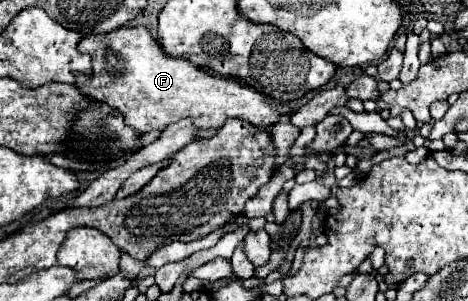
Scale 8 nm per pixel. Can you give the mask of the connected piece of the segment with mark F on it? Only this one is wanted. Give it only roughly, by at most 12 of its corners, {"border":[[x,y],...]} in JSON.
{"border":[[149,30],[85,36],[75,86],[145,134],[193,118],[273,126],[287,104],[187,58]]}

